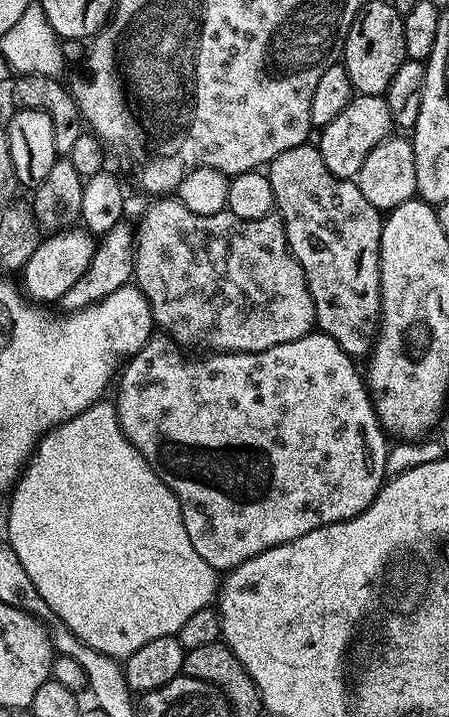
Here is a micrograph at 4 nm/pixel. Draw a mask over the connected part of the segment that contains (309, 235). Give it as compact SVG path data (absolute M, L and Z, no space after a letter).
M305 142L290 150L282 150L278 158L267 165L266 175L270 190L274 190L275 211L284 223L288 249L300 263L316 311L316 328L326 333L346 354L353 358L367 357L373 351L381 326L380 297L380 235L381 209L370 206L362 190L352 180L343 180L326 166L319 147Z

